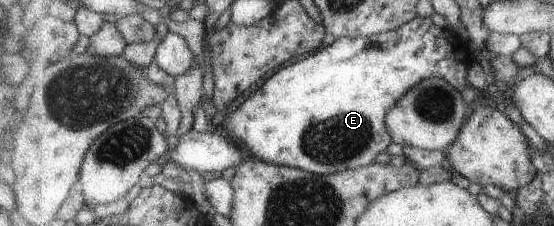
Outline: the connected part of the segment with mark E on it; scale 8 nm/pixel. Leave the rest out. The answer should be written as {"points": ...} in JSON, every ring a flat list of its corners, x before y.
{"points":[[416,17,413,21,402,25,399,29,394,29,379,35,335,40,334,43,319,50,307,59,298,61,293,65,288,65,288,67,284,67,284,69,278,69,276,73,272,73,268,76,262,83,262,86,256,89,254,93,251,93,250,97,245,99,234,112,231,112,229,117,221,117,225,119,223,120,222,130,226,132,226,135,228,135,230,139,236,141,240,146,243,146,254,160,261,160,262,162,278,166,297,168,320,176,328,176,374,164,376,157,378,157,380,153,385,153,386,149,390,147,390,143,393,143,391,134,387,131,385,123,387,113,394,105,398,104,398,101,402,100,402,97,404,97,406,93,409,93,418,85,418,83,430,77,439,76,444,77,455,89,460,91,462,91,466,85,470,85,466,78,468,68,472,63,469,47,469,42,462,40,455,32,449,30,448,27,440,29,440,27,436,27,436,25,432,23,432,19,424,17]]}

